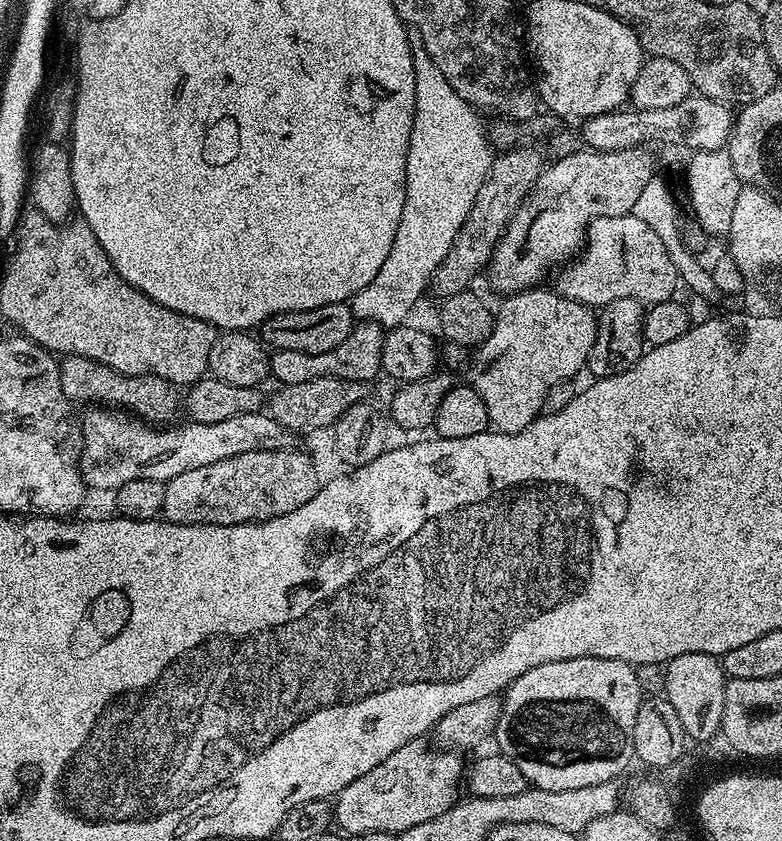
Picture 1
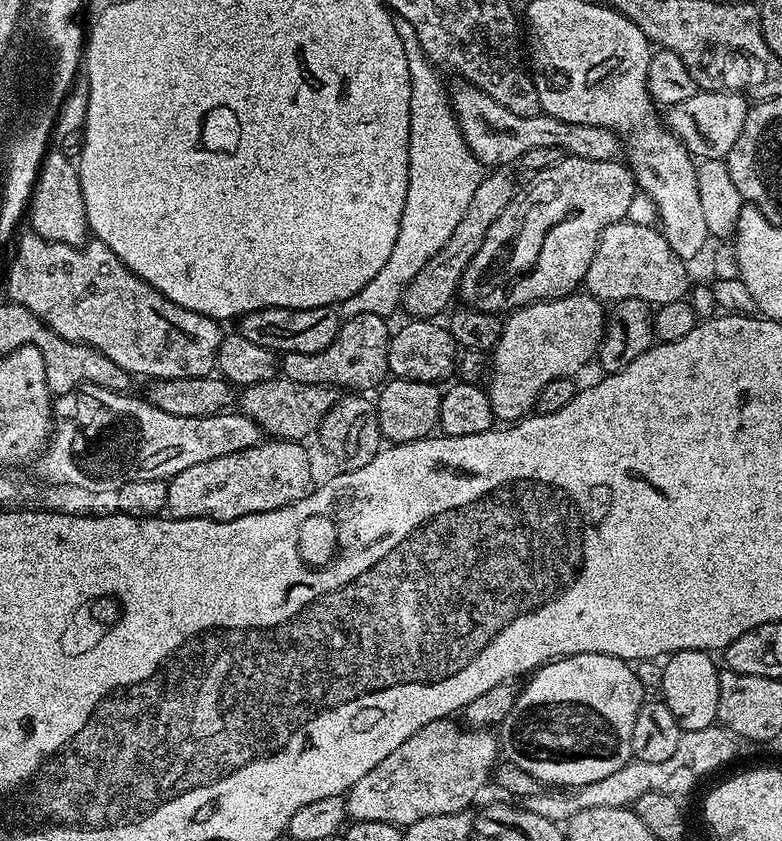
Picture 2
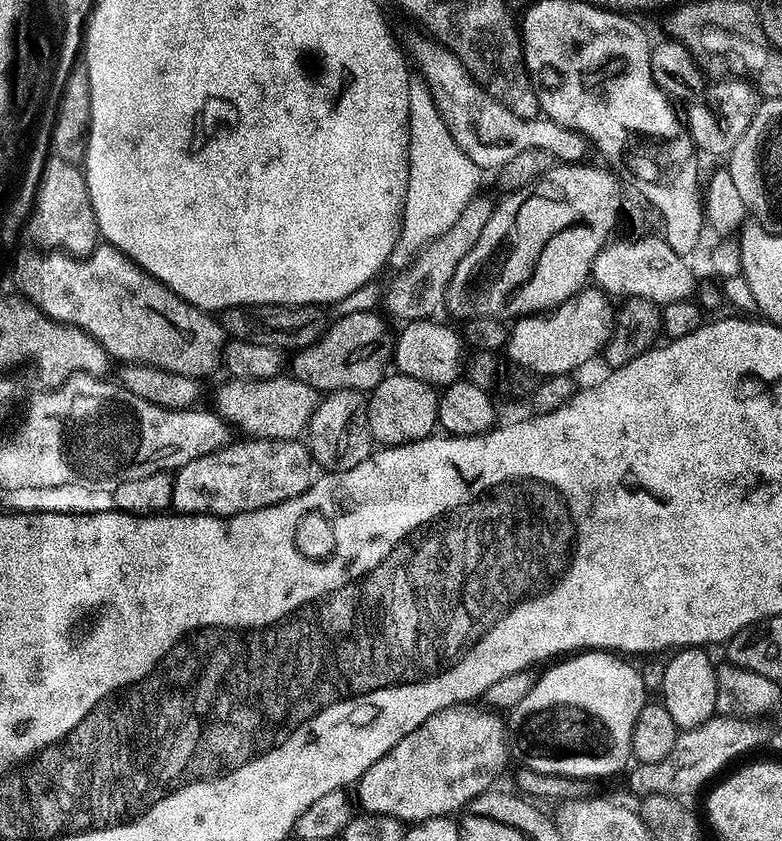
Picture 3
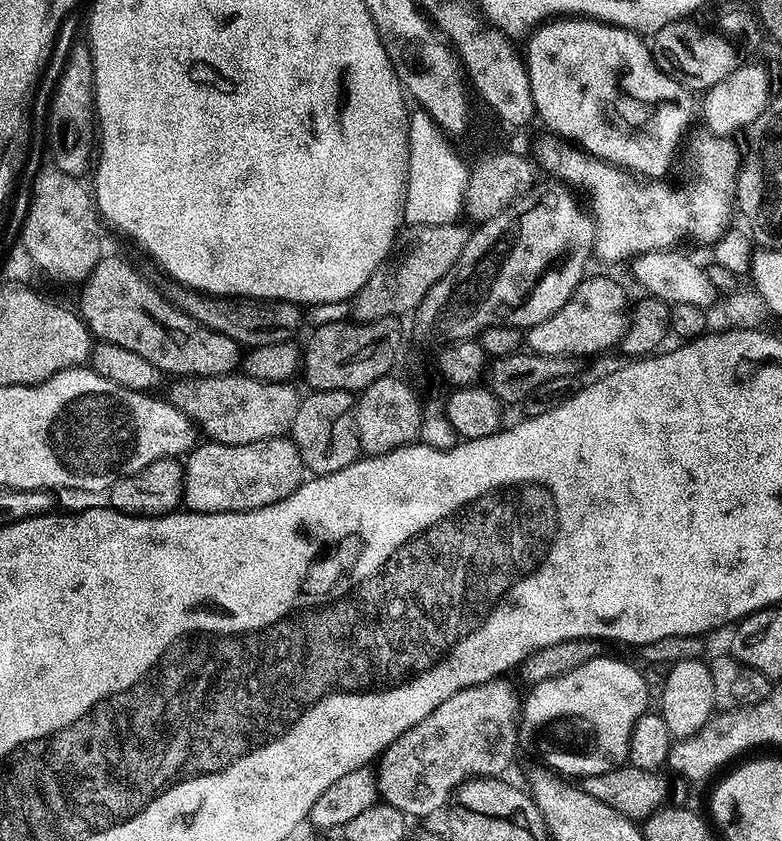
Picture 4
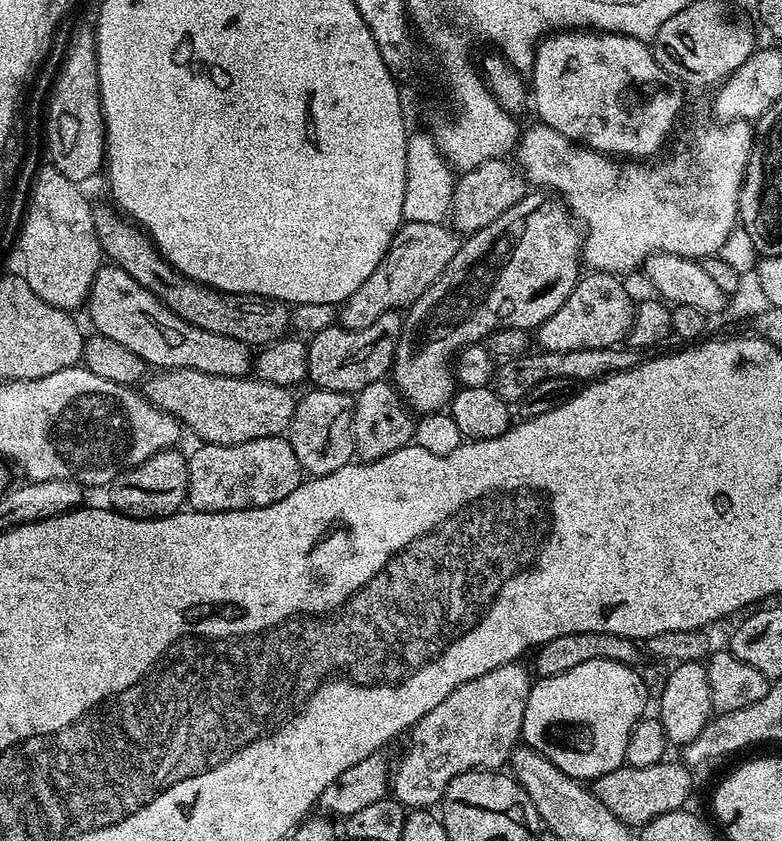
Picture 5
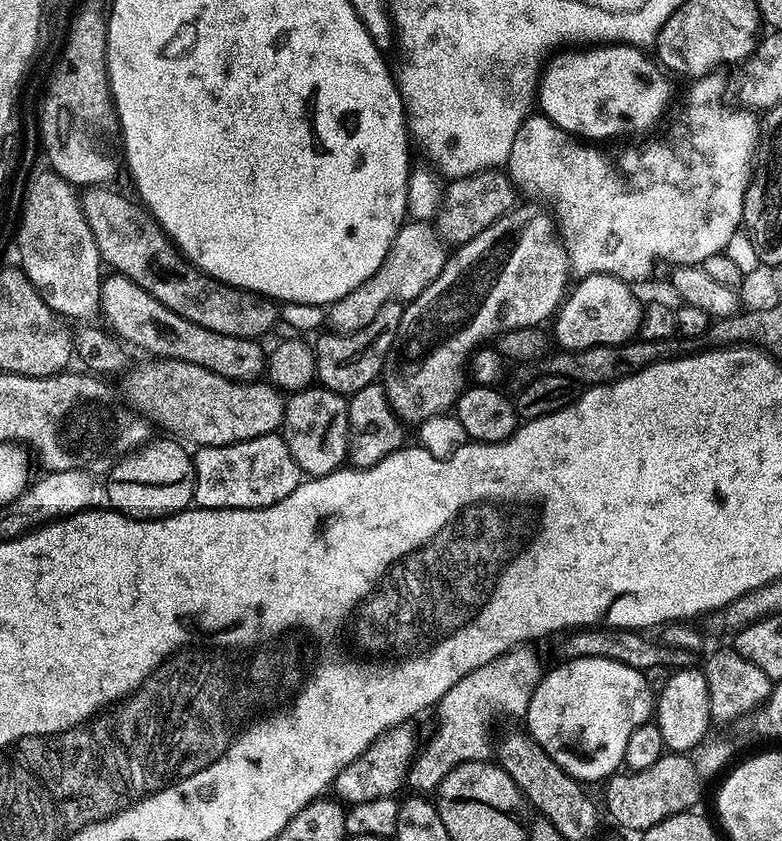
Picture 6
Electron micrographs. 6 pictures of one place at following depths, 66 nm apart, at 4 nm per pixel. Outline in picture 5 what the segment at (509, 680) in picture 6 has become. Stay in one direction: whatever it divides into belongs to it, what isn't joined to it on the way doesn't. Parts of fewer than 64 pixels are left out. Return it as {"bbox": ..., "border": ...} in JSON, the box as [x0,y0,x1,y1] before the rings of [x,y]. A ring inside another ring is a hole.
{"bbox":[390,662,534,809],"border":[[[513,662],[510,664],[503,664],[498,666],[494,670],[490,670],[486,674],[482,674],[478,678],[474,678],[470,682],[465,684],[459,684],[452,693],[445,698],[441,704],[434,706],[434,710],[430,710],[426,713],[417,724],[413,724],[410,729],[410,735],[407,737],[408,749],[404,752],[404,757],[400,760],[400,765],[395,765],[394,771],[390,776],[390,792],[391,795],[398,801],[398,803],[404,805],[405,809],[431,809],[433,806],[439,805],[440,801],[444,798],[444,788],[451,780],[458,774],[463,772],[469,772],[475,768],[482,768],[485,770],[500,770],[509,763],[512,756],[512,749],[517,745],[517,742],[521,739],[520,727],[524,721],[524,711],[526,710],[526,702],[528,701],[528,695],[532,689],[534,683],[534,676],[527,667],[523,668],[523,663]]]}

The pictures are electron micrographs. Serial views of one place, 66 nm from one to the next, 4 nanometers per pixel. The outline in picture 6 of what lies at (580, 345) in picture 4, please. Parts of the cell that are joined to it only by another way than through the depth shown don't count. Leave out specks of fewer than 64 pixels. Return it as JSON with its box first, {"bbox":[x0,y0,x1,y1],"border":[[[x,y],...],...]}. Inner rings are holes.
{"bbox":[554,274,644,352],"border":[[[594,274],[577,279],[575,284],[554,316],[556,340],[560,343],[557,345],[561,349],[577,352],[599,344],[624,344],[639,333],[644,308],[632,293],[633,285],[629,281],[610,274]]]}

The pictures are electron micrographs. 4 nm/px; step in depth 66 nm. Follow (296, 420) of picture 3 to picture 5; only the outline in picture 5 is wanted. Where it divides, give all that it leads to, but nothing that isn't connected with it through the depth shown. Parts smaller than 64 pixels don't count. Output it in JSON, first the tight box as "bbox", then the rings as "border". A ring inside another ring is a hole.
{"bbox":[146,368,297,446],"border":[[[189,368],[156,370],[151,376],[147,381],[149,392],[146,392],[146,396],[152,407],[161,408],[167,416],[173,416],[187,431],[189,428],[197,436],[197,441],[205,444],[230,446],[250,442],[254,438],[270,438],[287,433],[288,423],[296,409],[297,397],[289,389],[248,376],[215,376]]]}

